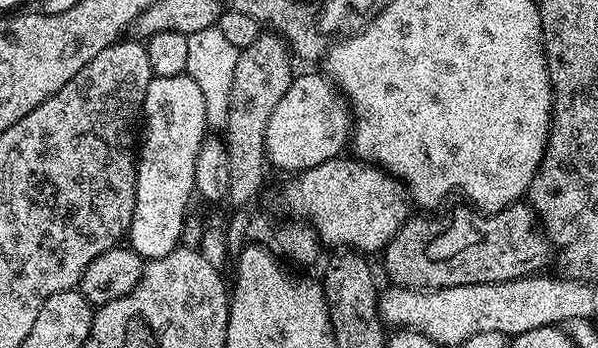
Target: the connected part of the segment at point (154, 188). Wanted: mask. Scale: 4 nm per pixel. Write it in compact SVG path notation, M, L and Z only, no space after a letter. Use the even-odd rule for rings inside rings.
M165 75L152 76L149 91L145 91L143 111L141 114L141 144L137 149L135 167L135 202L133 203L133 219L129 230L129 245L140 257L155 260L169 251L180 248L183 239L183 224L187 221L191 205L191 195L196 192L194 183L194 167L198 151L209 128L206 123L205 100L201 88L187 76Z

